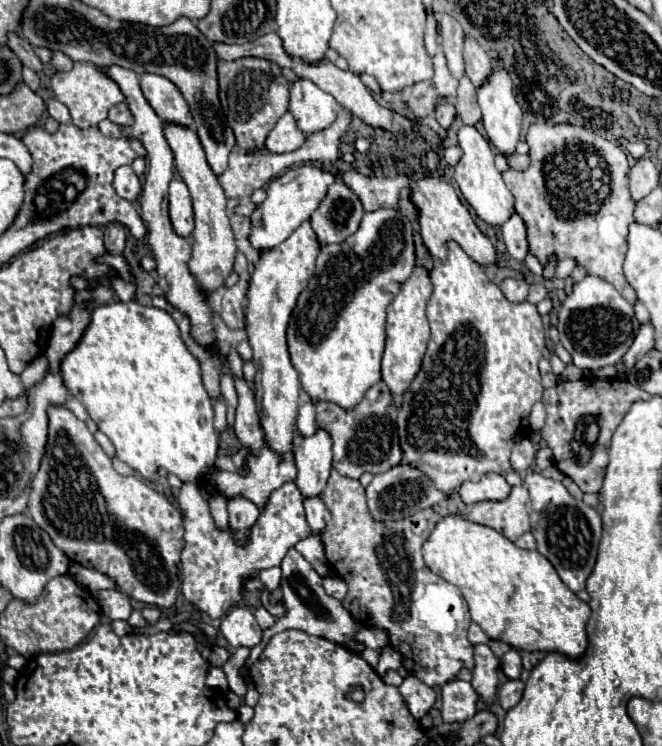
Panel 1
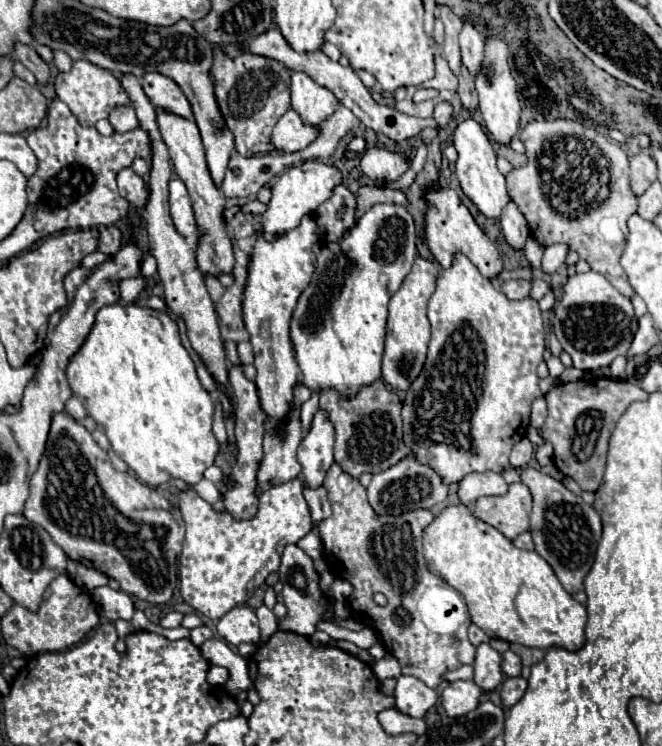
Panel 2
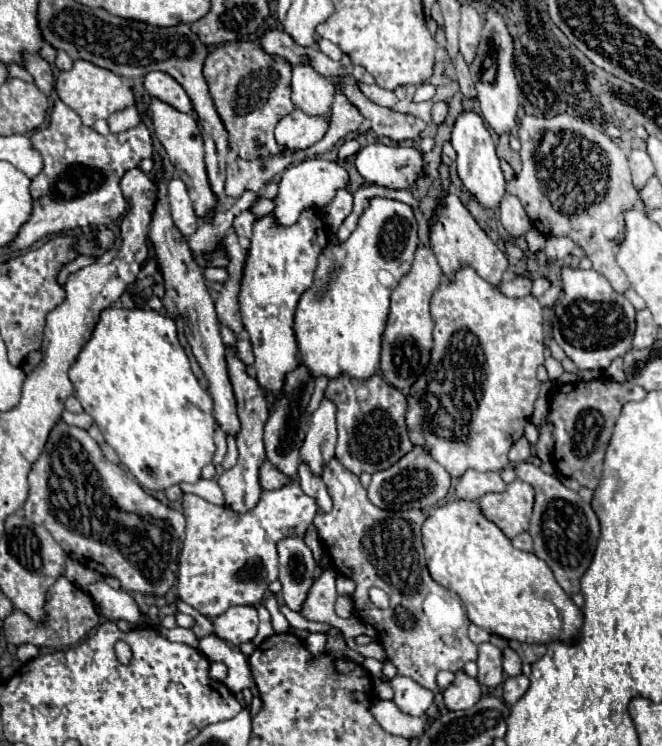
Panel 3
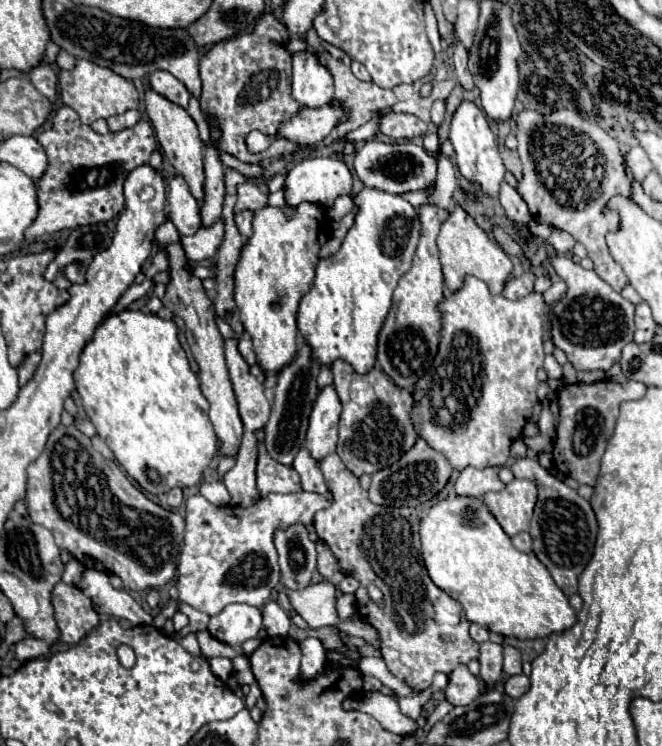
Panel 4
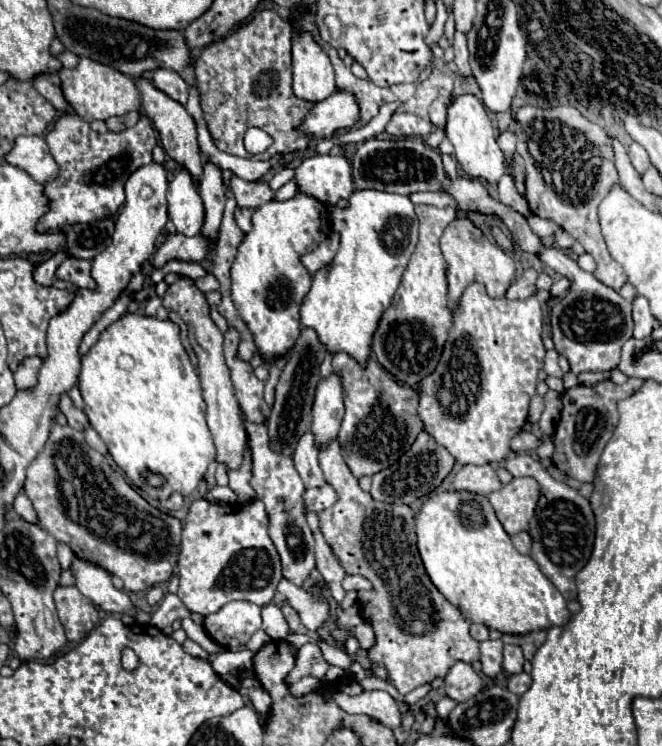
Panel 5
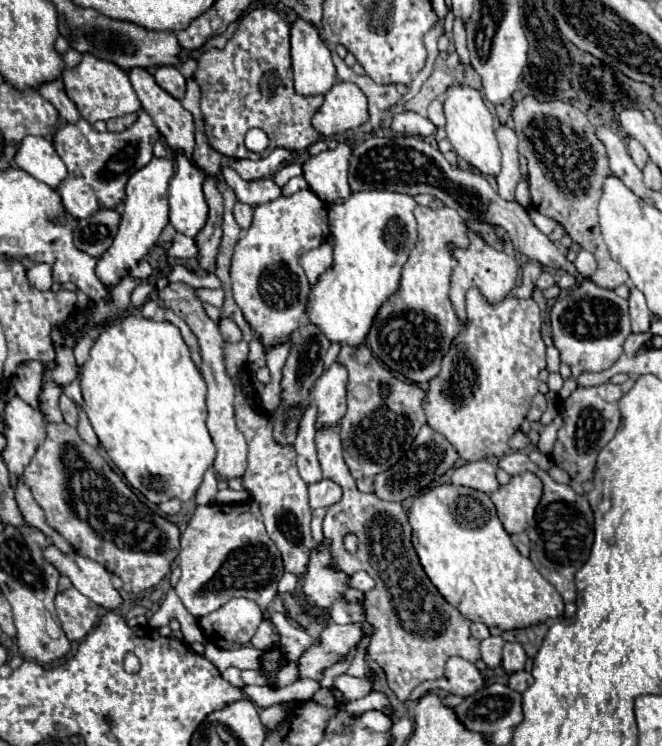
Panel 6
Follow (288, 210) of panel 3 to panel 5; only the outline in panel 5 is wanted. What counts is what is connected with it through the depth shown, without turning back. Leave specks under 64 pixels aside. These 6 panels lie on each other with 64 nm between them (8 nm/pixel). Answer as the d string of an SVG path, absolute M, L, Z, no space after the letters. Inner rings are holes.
M316 154L312 158L306 158L298 168L294 182L298 184L298 192L304 192L308 196L318 198L322 204L336 204L338 200L348 200L348 196L354 192L352 176L350 176L350 162L344 154Z

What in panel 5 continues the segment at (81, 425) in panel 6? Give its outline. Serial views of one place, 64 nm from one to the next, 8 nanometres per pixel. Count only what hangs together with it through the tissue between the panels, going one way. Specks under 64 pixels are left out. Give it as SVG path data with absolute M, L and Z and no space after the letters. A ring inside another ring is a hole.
M86 428L86 430L82 430L82 434L84 434L84 438L86 438L86 442L94 448L94 450L98 450L100 454L108 454L108 450L106 450L106 446L104 446L104 442L100 440L100 436L92 430L92 428Z

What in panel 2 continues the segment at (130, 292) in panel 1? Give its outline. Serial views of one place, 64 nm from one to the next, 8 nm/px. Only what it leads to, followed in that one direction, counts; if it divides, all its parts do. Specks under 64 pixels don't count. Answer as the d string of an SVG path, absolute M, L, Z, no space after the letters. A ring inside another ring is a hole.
M128 278L120 284L120 290L122 290L122 300L126 302L134 302L138 298L138 294L144 290L146 282L144 278Z

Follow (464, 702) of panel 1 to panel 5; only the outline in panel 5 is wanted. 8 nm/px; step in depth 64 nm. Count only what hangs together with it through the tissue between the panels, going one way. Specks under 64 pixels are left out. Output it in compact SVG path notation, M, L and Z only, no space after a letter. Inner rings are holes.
M456 662L444 678L444 690L456 702L466 702L482 690L482 678L466 662Z

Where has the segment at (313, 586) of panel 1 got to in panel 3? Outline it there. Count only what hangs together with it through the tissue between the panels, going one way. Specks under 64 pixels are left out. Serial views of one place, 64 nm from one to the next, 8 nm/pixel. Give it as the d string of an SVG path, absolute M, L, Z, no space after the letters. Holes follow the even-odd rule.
M288 536L278 542L280 554L280 582L286 606L300 610L314 578L316 560L302 536Z

